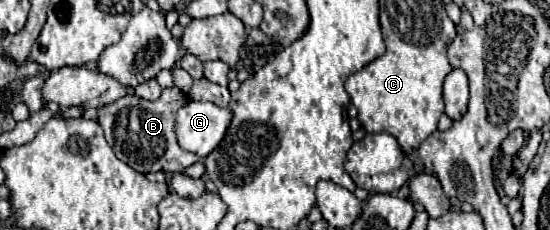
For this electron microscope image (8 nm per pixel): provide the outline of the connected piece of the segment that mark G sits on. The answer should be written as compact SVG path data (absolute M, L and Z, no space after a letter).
M190 100L176 112L178 144L188 152L206 158L224 138L230 120L230 108L216 106L214 102Z

